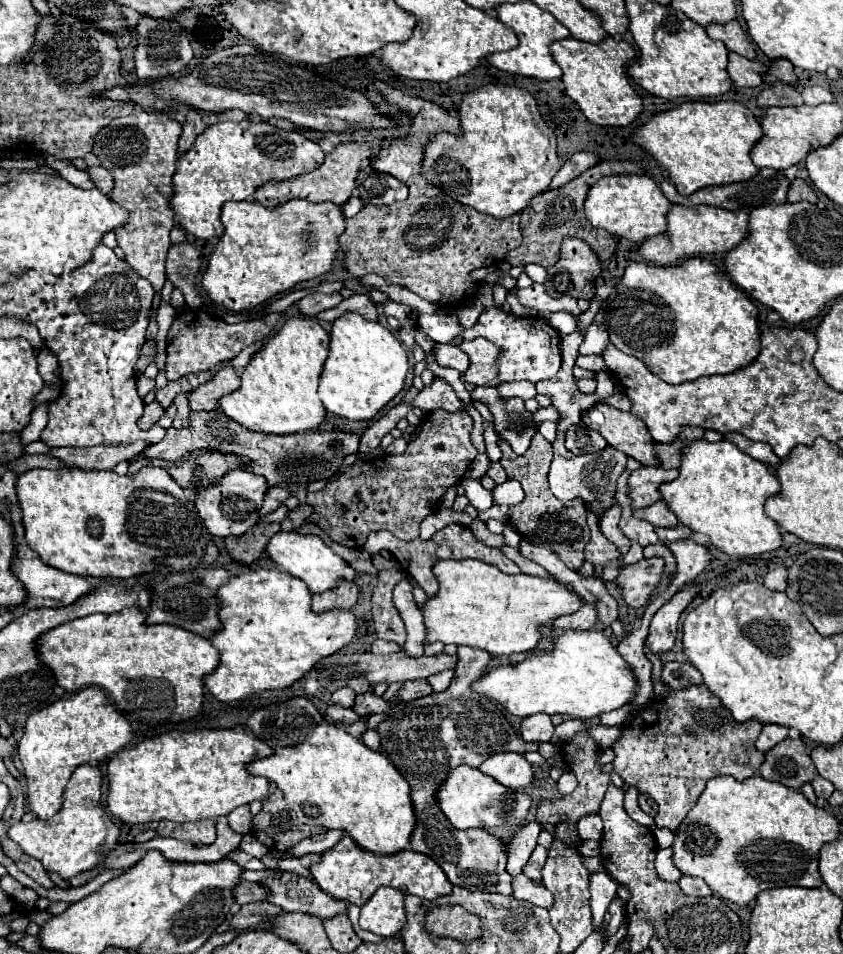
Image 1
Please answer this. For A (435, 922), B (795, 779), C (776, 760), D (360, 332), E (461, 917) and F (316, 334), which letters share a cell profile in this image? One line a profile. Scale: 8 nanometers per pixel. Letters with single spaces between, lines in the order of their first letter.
A E
B C
D
F

